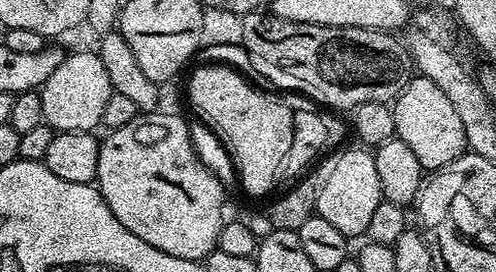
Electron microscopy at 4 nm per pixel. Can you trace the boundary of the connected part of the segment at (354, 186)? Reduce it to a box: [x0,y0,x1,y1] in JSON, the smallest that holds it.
[316,145,383,237]

